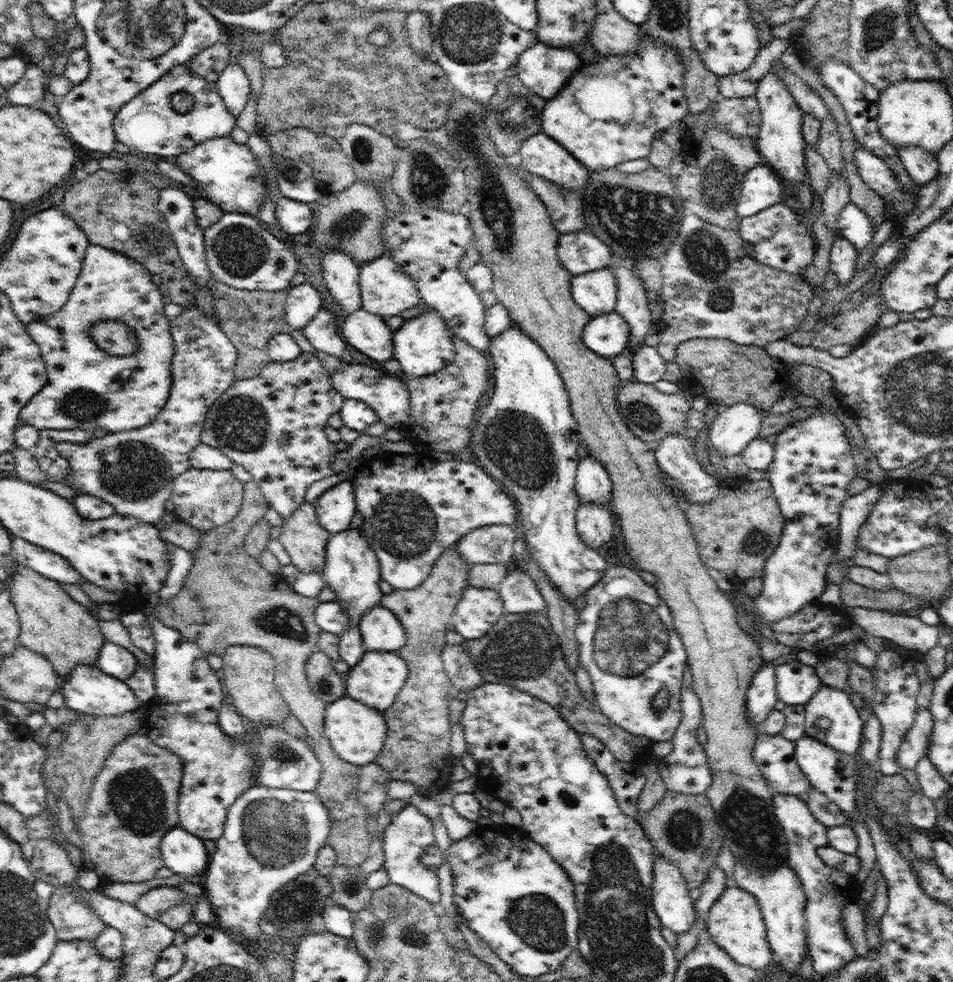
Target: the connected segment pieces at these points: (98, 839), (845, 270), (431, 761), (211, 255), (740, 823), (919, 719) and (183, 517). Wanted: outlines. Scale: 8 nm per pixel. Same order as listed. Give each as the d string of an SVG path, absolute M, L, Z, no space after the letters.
M144 731L134 732L121 740L106 757L90 791L86 816L78 822L84 867L91 868L98 877L112 878L117 882L153 880L156 872L164 867L160 851L162 837L179 825L177 806L182 775L182 759L167 748L158 746Z
M837 237L833 242L830 254L830 268L831 271L837 274L839 278L837 285L844 286L852 280L856 271L856 258L859 252L856 247L845 238Z
M456 545L447 548L436 560L428 578L415 589L396 590L382 594L382 607L389 608L402 623L408 640L398 651L408 667L408 678L395 704L383 711L387 722L384 747L375 762L389 772L392 779L405 780L418 786L422 795L434 795L448 782L452 765L456 762L450 753L451 725L448 698L454 688L446 674L442 651L446 645L446 626L469 586L470 565L463 561Z
M224 212L220 220L203 233L207 263L217 282L244 291L276 292L288 289L298 273L298 260L286 244L250 215Z
M454 91L454 100L449 106L444 125L452 150L467 166L469 181L467 204L464 210L469 215L481 262L493 272L492 291L497 302L509 310L512 322L542 348L560 373L569 395L573 417L577 420L580 437L586 444L590 456L602 461L604 469L613 482L612 498L608 507L612 514L620 518L627 556L639 569L654 574L657 580L654 587L669 607L675 631L686 647L687 666L693 676L693 691L701 700L703 712L701 727L707 734L704 750L712 771L712 782L705 790L705 795L710 801L719 829L723 833L723 846L732 852L736 860L748 862L750 870L759 873L770 872L780 864L787 863L788 848L786 836L774 813L772 793L752 756L760 730L758 726L749 722L746 701L747 690L755 672L765 664L765 660L760 655L760 645L750 633L738 625L737 608L732 603L731 595L718 588L701 561L691 524L685 515L685 506L679 502L681 492L673 491L665 481L665 472L658 467L652 446L640 440L628 428L620 414L620 409L616 405L616 391L621 381L612 362L590 351L590 348L584 345L582 331L591 317L574 302L571 293L573 274L564 268L557 253L561 234L553 224L545 204L525 181L525 174L513 167L511 160L498 152L487 131L487 126L484 125L486 113L487 108L481 102L463 97Z
M929 708L917 710L915 723L904 736L897 752L897 763L904 770L915 770L918 761L927 754L933 729L933 716Z
M190 468L174 479L170 498L175 506L172 512L178 520L205 533L212 528L228 524L240 512L243 488L244 484L238 481L231 471Z

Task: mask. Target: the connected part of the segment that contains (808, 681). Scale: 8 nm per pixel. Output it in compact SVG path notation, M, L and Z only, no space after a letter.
M781 660L775 671L777 695L786 704L806 704L823 685L815 668L798 660Z

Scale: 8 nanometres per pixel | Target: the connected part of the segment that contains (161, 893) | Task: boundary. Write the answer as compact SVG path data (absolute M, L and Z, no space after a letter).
M162 885L151 888L140 896L135 907L146 916L159 919L160 915L166 912L170 906L174 903L183 903L188 896L189 894L179 889L178 886Z

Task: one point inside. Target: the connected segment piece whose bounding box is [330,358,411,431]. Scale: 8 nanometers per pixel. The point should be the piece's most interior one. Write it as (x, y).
(387, 395)

